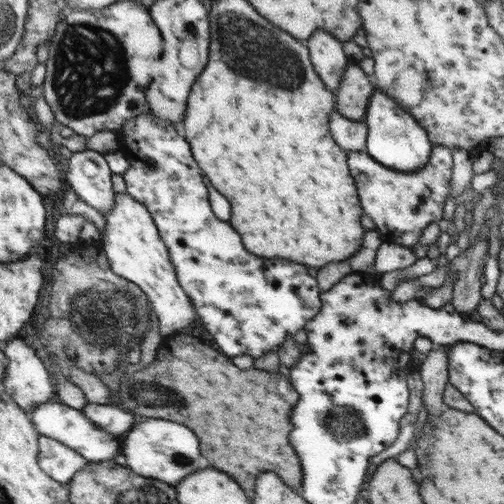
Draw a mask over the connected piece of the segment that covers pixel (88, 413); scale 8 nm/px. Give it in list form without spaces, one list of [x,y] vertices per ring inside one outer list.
[[[88,403],[81,409],[82,414],[96,427],[110,435],[123,435],[131,430],[140,418],[134,416],[122,406],[116,404],[94,404]]]

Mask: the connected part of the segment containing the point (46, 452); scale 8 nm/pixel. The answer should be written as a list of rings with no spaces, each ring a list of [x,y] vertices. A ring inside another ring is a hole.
[[[40,435],[40,467],[54,481],[66,486],[86,466],[86,460],[67,445]]]

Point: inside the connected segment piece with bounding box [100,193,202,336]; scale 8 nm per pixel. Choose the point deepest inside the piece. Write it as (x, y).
(132, 241)

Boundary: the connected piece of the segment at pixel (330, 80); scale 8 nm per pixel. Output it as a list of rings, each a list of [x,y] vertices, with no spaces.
[[[316,30],[306,42],[313,70],[324,86],[332,92],[339,87],[344,70],[351,61],[346,57],[342,45],[341,40],[322,30]]]

